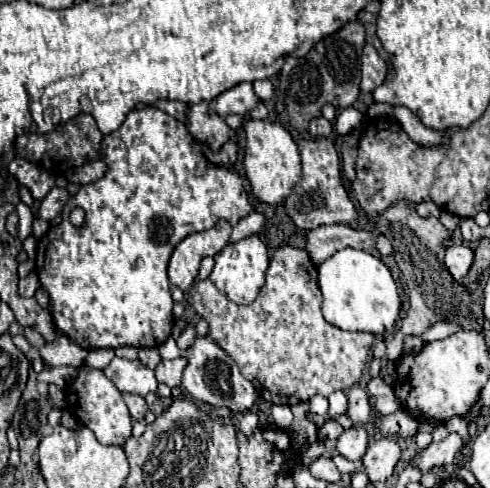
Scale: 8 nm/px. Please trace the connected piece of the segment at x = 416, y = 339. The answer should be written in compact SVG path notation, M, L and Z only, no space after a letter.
M407 335L403 341L403 355L411 355L421 351L421 347L425 345L425 341L419 335Z

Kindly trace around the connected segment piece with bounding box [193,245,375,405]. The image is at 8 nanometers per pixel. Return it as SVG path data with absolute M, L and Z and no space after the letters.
M285 245L273 253L267 269L267 283L251 305L233 305L233 301L225 299L225 295L221 295L209 279L197 281L193 295L197 315L209 323L207 335L237 363L241 375L253 383L259 397L279 405L297 405L299 401L309 401L313 395L329 397L333 391L347 391L349 387L357 385L363 375L375 335L349 333L327 323L321 313L321 301L315 263L305 249L291 245Z

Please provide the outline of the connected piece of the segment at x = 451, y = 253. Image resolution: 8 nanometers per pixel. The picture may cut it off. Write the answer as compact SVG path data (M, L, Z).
M451 245L445 255L445 265L453 279L463 279L473 263L473 249L467 245Z

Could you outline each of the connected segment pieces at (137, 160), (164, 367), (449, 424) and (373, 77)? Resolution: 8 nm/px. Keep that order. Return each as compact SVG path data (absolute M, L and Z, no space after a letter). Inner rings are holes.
M153 105L131 109L117 131L103 135L101 157L107 165L105 175L95 183L81 185L73 201L69 199L63 207L61 223L37 241L35 269L41 287L49 295L53 323L63 335L83 349L117 349L123 345L159 347L165 343L175 325L167 279L167 263L173 247L189 233L213 227L217 219L225 219L235 227L239 219L253 213L243 179L233 169L237 151L239 145L235 141L227 141L219 151L211 151L205 143L193 139L185 123ZM73 207L85 209L85 223L81 227L69 221Z
M179 357L179 359L173 359L173 361L163 359L155 369L157 381L165 383L169 387L179 387L181 385L181 373L183 373L185 365L187 365L185 357Z
M457 415L449 417L449 419L445 421L445 427L447 427L447 431L455 431L455 433L459 433L459 435L463 437L463 443L469 443L469 441L471 441L471 439L469 439L469 435L467 435L465 421L463 421L461 417L457 417Z
M365 43L363 47L363 57L361 57L361 71L363 71L363 77L361 77L361 91L365 93L371 93L373 89L377 89L383 81L385 81L385 75L387 75L387 65L385 61L379 57L379 53L375 51L373 45Z

